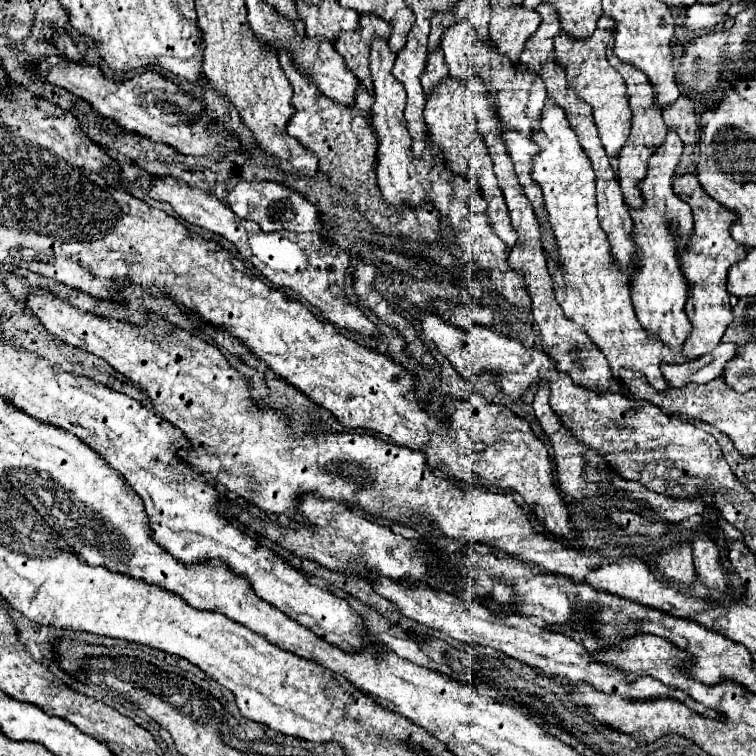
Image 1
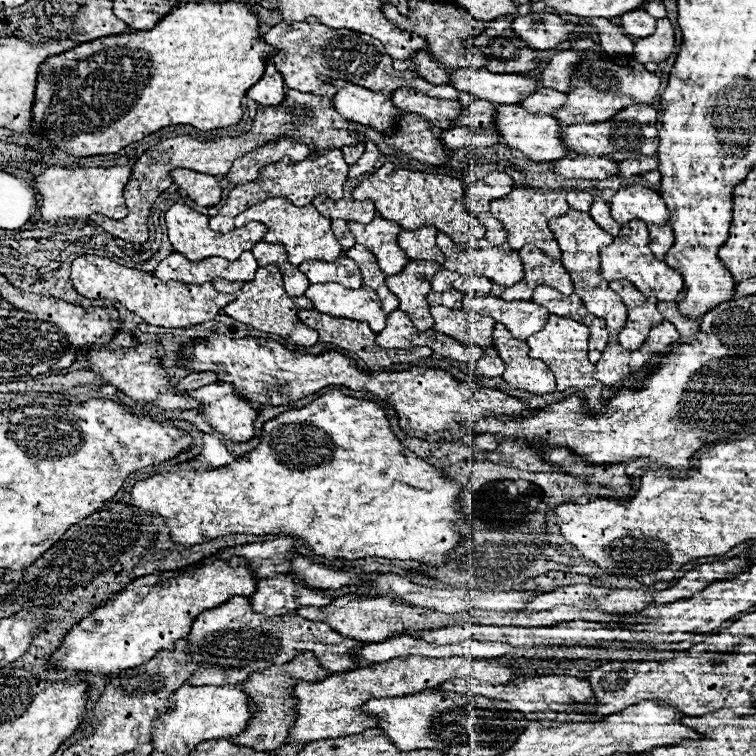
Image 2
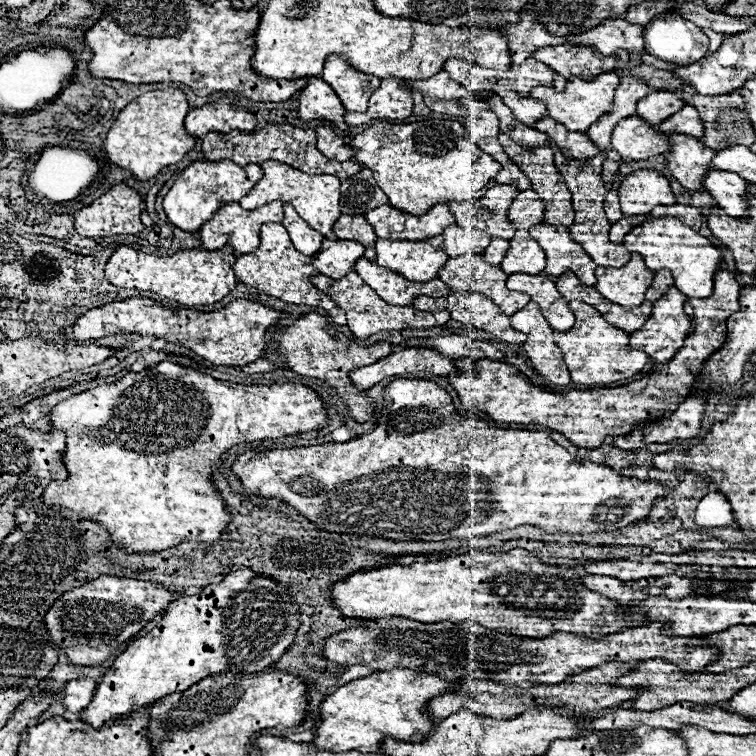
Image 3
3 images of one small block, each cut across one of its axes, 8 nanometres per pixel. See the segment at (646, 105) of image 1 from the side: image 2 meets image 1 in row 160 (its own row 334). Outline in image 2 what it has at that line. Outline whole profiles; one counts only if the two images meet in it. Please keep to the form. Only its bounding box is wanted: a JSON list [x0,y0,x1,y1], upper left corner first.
[610,280,664,350]

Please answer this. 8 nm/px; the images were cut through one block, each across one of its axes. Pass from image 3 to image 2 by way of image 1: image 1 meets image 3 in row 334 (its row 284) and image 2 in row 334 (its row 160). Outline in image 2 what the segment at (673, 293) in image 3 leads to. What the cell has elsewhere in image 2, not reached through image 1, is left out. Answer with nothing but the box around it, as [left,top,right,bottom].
[638,320,680,354]

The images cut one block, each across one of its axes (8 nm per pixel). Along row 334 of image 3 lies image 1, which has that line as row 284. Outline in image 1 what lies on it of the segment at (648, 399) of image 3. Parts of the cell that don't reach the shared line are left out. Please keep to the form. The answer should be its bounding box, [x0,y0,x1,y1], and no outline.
[674,174,746,360]

